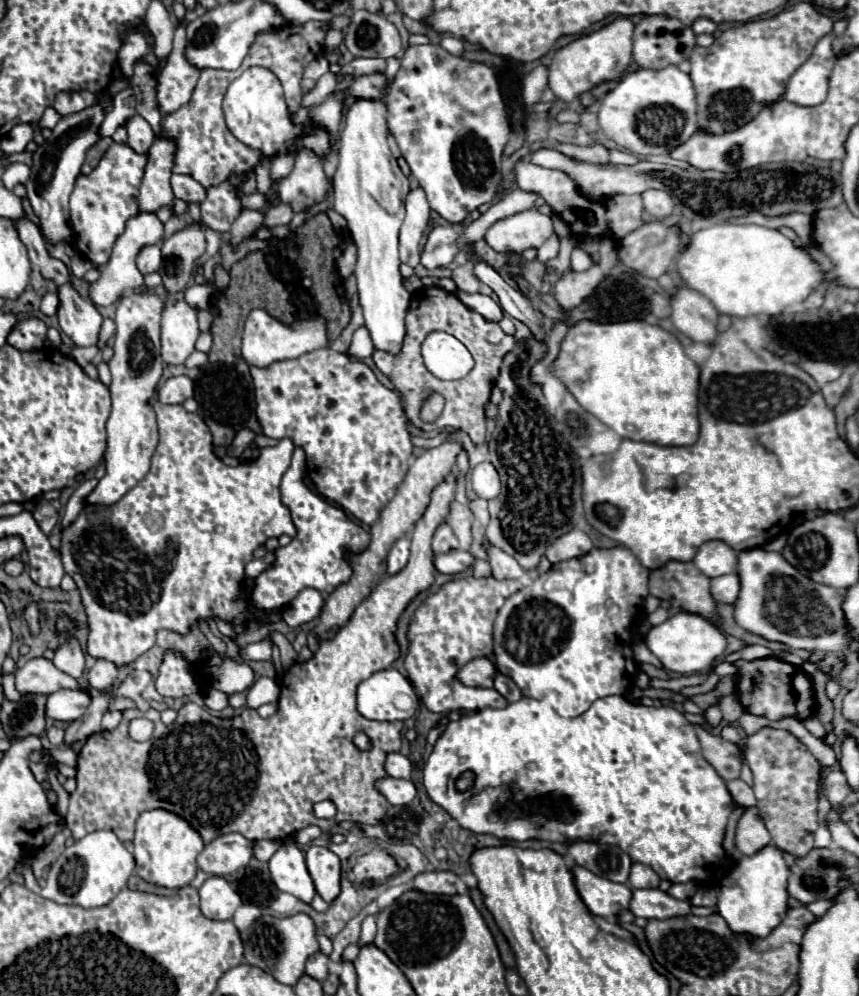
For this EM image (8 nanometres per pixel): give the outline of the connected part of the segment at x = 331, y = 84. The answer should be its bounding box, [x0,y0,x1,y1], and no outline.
[302,72,336,106]

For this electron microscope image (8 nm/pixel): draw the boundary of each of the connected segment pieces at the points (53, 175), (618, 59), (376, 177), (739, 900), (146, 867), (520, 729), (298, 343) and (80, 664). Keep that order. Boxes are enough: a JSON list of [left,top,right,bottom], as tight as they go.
[[26,100,108,242],[548,18,636,102],[332,98,430,356],[716,844,788,938],[134,810,204,888],[422,696,734,884],[242,310,328,368],[54,636,84,678]]

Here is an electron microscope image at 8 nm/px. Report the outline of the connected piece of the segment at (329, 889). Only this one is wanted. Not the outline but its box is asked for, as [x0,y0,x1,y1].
[306,846,340,902]

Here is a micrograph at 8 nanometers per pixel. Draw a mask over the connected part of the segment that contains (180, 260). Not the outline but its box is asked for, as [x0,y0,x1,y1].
[160,222,206,294]

